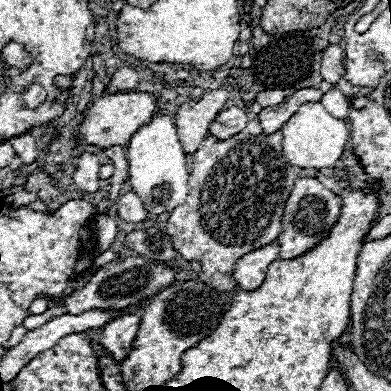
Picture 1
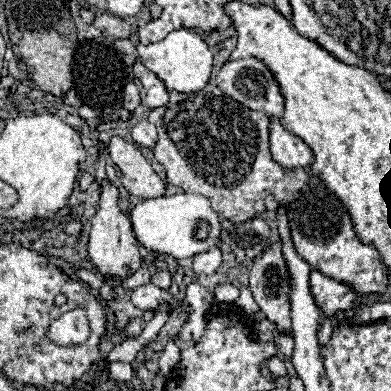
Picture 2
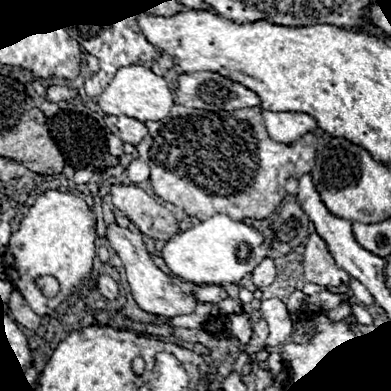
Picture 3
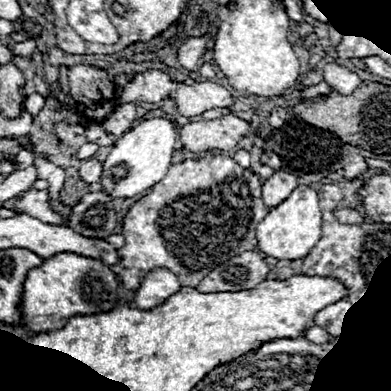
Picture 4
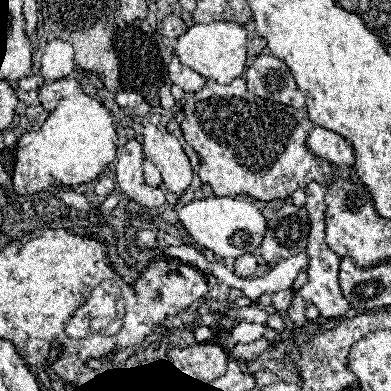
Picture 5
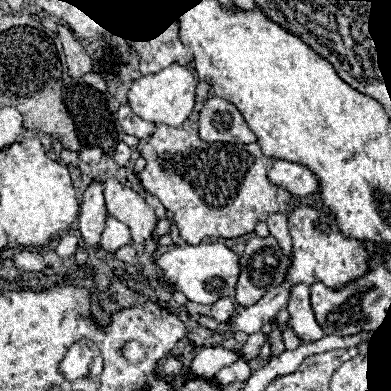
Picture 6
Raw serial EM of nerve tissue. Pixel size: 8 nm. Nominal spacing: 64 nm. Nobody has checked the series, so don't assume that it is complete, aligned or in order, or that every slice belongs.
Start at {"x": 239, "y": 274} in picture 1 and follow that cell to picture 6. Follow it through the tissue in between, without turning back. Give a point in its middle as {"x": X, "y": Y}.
{"x": 299, "y": 179}

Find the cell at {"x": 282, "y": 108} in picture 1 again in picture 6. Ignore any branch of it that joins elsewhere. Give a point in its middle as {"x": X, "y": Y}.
{"x": 132, "y": 124}

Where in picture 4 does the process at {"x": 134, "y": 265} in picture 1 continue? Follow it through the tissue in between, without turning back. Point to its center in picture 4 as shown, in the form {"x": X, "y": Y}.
{"x": 33, "y": 201}

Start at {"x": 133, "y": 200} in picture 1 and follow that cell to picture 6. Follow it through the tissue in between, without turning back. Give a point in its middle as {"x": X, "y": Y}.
{"x": 222, "y": 312}

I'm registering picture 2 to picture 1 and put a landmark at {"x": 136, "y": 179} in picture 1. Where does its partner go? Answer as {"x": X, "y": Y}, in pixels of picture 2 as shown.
{"x": 177, "y": 250}

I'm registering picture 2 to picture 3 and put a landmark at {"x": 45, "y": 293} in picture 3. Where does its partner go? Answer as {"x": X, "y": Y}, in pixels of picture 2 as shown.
{"x": 0, "y": 199}

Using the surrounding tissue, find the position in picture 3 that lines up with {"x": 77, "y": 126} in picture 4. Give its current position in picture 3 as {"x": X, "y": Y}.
{"x": 251, "y": 315}

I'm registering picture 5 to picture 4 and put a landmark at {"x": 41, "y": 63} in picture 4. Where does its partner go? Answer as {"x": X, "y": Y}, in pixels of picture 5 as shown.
{"x": 166, "y": 342}

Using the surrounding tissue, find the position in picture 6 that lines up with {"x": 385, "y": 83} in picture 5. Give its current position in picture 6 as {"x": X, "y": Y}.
{"x": 336, "y": 111}

